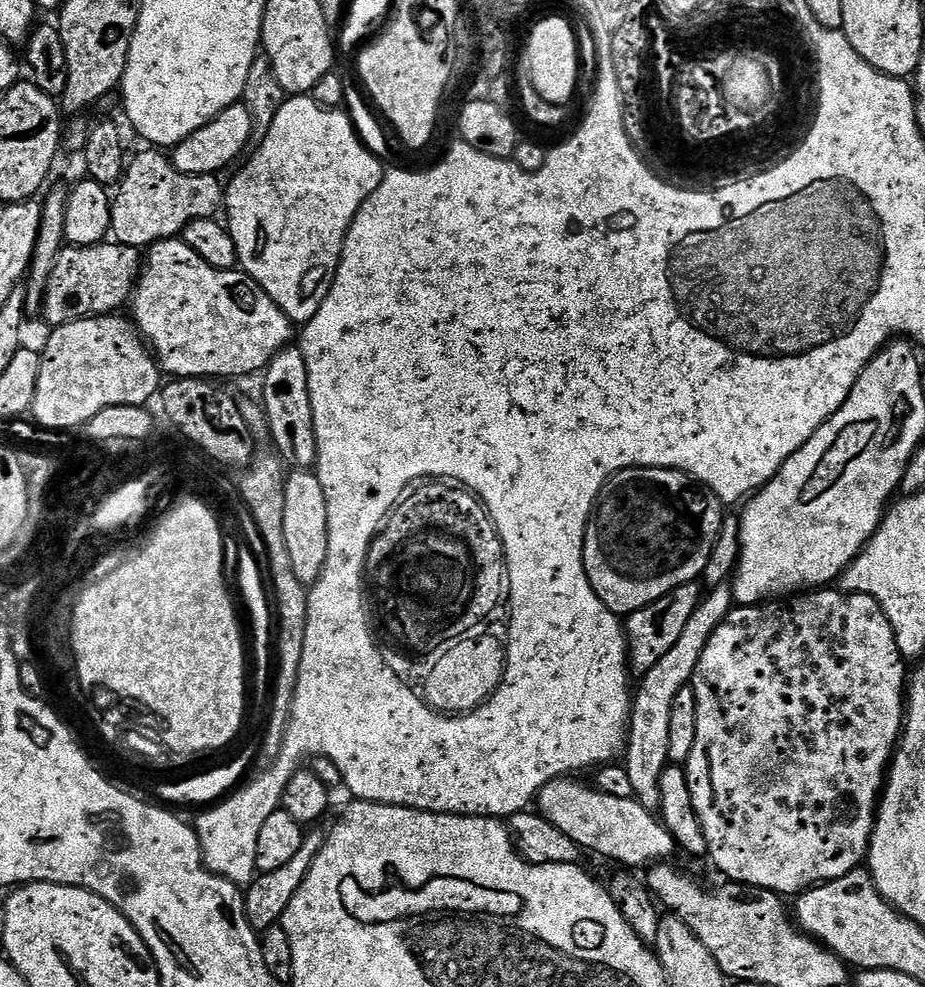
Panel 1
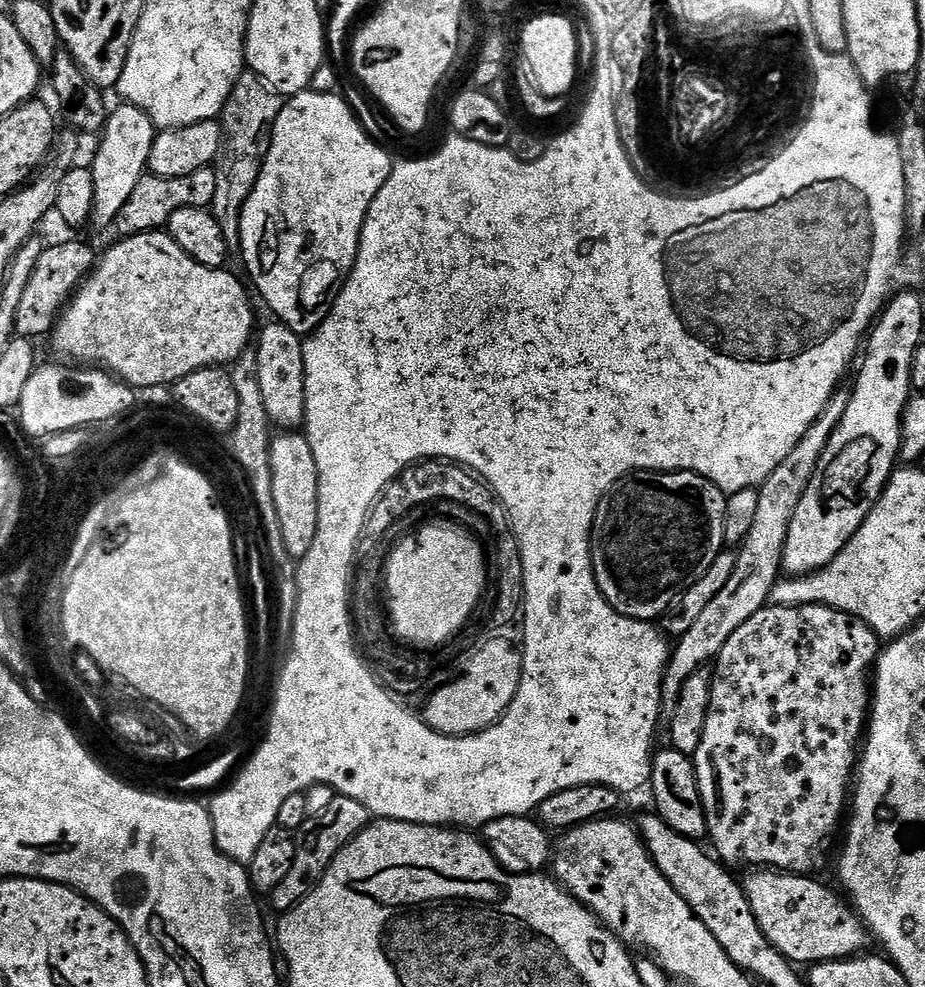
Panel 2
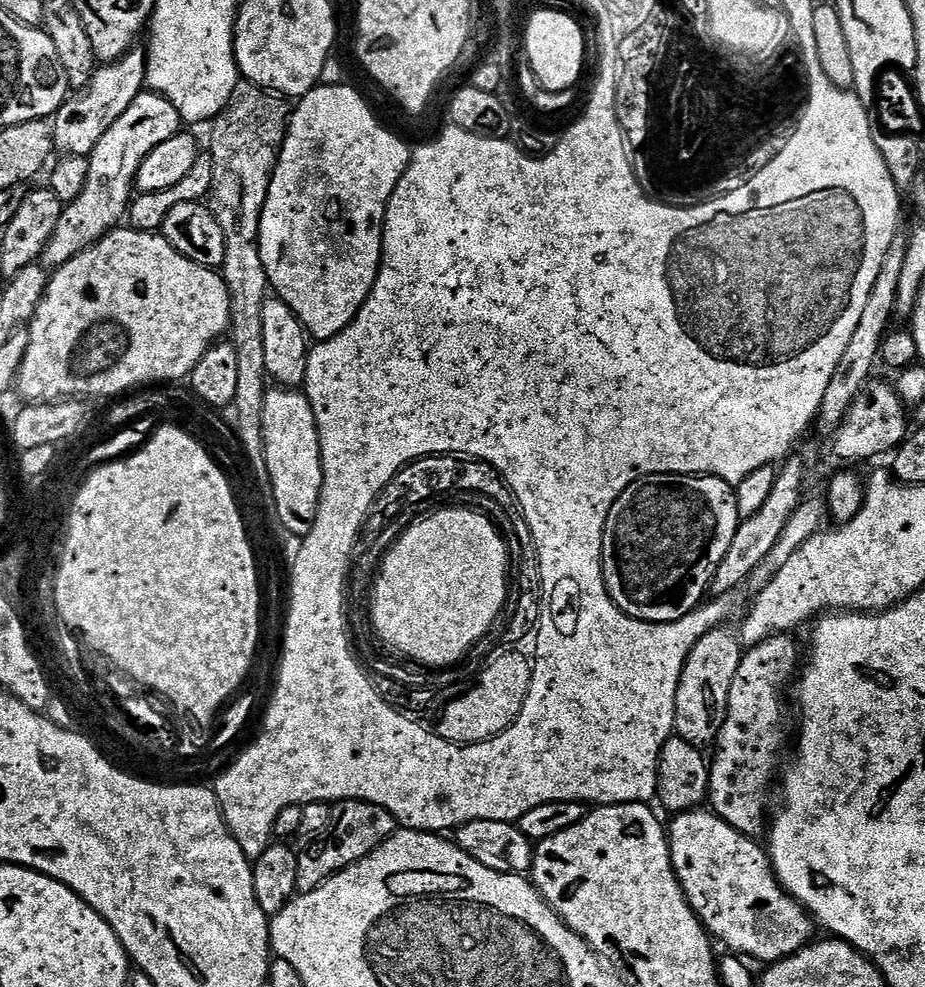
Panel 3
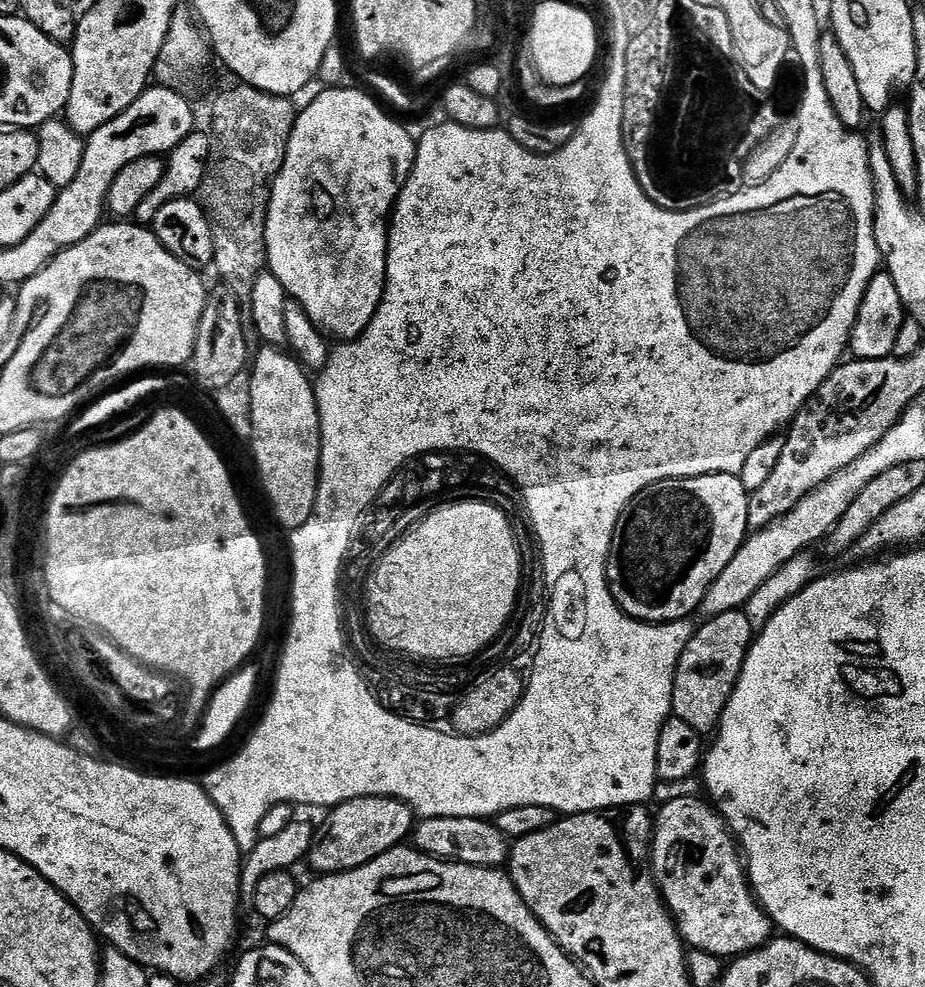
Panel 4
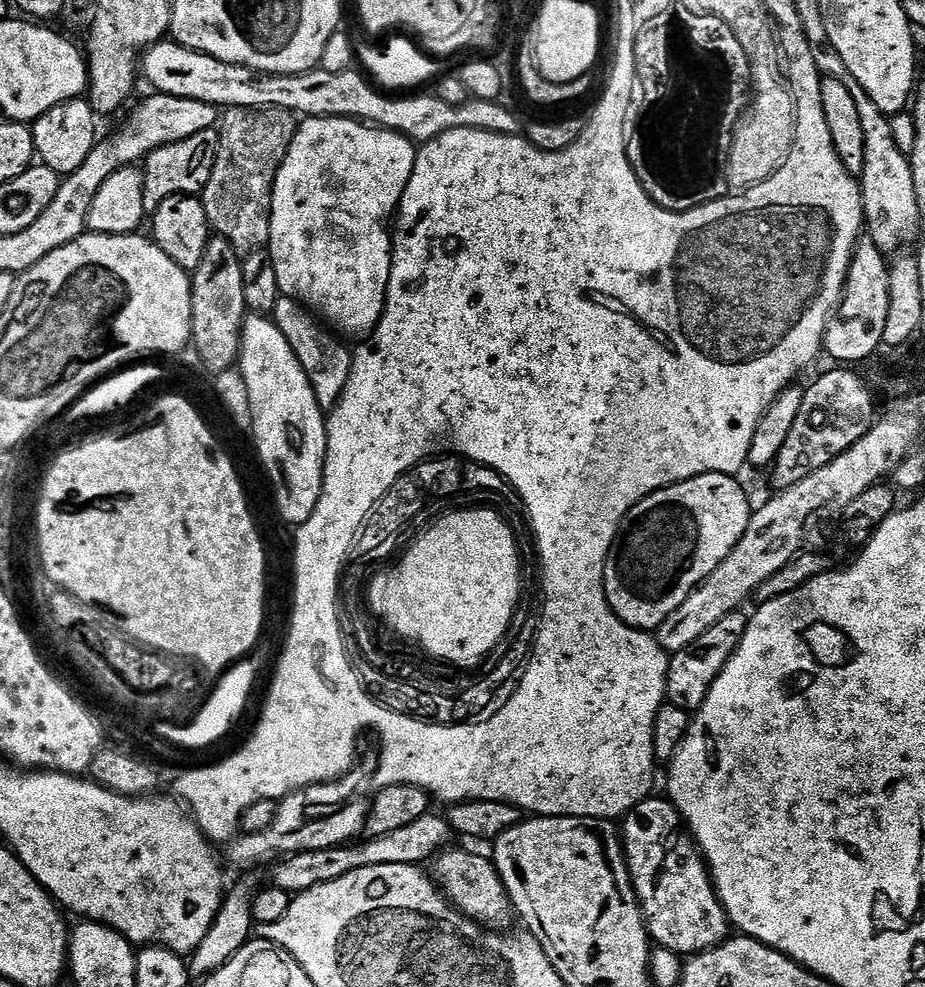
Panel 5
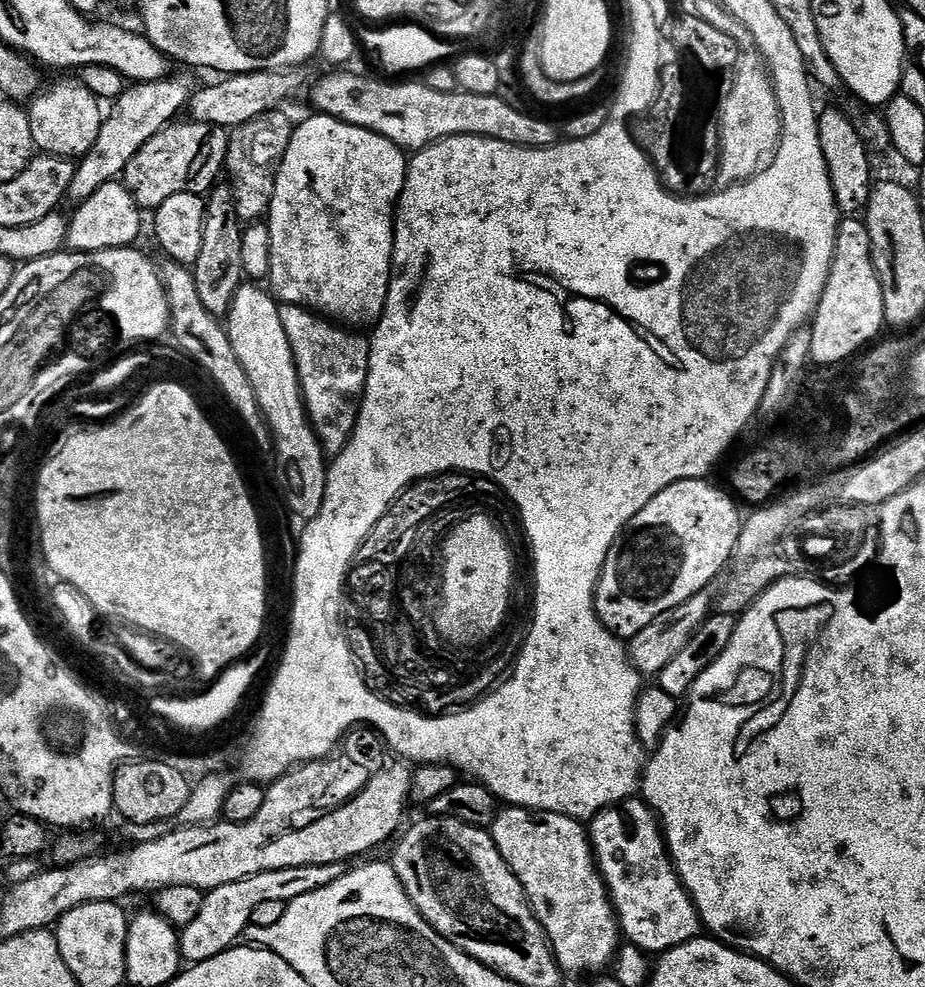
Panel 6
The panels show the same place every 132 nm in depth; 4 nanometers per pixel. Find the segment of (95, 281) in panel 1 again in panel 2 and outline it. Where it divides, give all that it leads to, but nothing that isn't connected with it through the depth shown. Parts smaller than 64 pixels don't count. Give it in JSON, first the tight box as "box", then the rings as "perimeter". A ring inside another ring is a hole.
{"box":[16,240,98,337],"perimeter":[[[68,240],[65,244],[45,247],[42,258],[38,258],[38,266],[34,266],[34,274],[30,274],[30,286],[22,293],[22,306],[18,306],[16,330],[21,337],[47,337],[56,327],[61,312],[68,307],[68,301],[76,294],[77,288],[87,280],[88,275],[98,263],[97,253],[92,253],[88,244],[80,240]]]}

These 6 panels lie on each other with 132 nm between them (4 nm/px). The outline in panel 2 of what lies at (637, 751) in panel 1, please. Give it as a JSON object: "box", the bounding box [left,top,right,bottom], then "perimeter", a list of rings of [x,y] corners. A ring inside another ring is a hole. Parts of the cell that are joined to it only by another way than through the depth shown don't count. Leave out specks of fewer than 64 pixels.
{"box":[662,390,849,710],"perimeter":[[[838,390],[830,398],[826,410],[818,414],[814,426],[802,434],[802,442],[786,454],[786,459],[766,478],[758,491],[758,514],[754,518],[754,526],[750,534],[746,534],[744,543],[739,545],[734,574],[730,574],[730,582],[725,588],[714,594],[710,606],[702,610],[702,615],[694,621],[694,626],[686,630],[684,636],[675,641],[674,649],[668,658],[668,668],[664,671],[662,682],[662,698],[664,708],[671,710],[676,707],[678,698],[682,694],[682,686],[686,686],[686,678],[715,661],[716,655],[730,642],[730,634],[734,634],[740,626],[750,622],[758,610],[762,610],[769,603],[772,588],[782,576],[782,561],[784,559],[784,544],[788,540],[790,522],[794,518],[794,510],[798,510],[798,502],[802,502],[802,494],[812,480],[816,467],[820,464],[822,454],[838,426],[842,416],[846,414],[849,393]]]}

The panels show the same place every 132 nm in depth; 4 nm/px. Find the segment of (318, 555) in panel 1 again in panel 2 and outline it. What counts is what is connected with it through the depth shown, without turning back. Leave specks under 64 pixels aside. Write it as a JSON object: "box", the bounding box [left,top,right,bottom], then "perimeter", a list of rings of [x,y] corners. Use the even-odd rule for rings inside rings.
{"box":[270,430,318,562],"perimeter":[[[296,430],[277,435],[270,450],[270,466],[274,478],[274,506],[278,506],[282,539],[286,541],[288,555],[298,562],[310,546],[314,546],[314,534],[318,534],[318,466],[307,435]]]}

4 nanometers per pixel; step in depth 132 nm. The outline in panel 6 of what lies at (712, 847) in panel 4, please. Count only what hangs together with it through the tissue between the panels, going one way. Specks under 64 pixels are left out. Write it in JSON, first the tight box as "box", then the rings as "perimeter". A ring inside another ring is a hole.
{"box":[590,798,702,954],"perimeter":[[[629,798],[619,806],[604,808],[590,821],[590,839],[592,850],[600,875],[612,897],[612,906],[616,909],[623,939],[629,945],[636,945],[645,954],[663,954],[670,948],[676,948],[697,939],[702,932],[700,913],[681,880],[676,865],[668,854],[663,831],[651,808],[640,798]]]}

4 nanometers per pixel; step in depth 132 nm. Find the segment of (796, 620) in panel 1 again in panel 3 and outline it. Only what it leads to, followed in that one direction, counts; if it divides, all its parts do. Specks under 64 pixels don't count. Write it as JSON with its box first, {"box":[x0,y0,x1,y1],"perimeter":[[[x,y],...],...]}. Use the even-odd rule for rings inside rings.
{"box":[707,634,798,838],"perimeter":[[[777,634],[770,636],[762,642],[758,642],[757,645],[749,647],[747,651],[741,655],[740,665],[738,670],[734,674],[734,678],[730,682],[730,692],[728,694],[728,705],[724,710],[724,720],[720,723],[720,729],[716,734],[714,741],[714,747],[710,752],[710,763],[708,765],[708,799],[707,803],[710,805],[711,811],[715,812],[716,815],[722,817],[730,826],[734,826],[734,830],[738,830],[742,834],[751,836],[753,838],[759,837],[765,831],[766,820],[763,820],[764,816],[764,803],[768,800],[768,787],[772,784],[772,775],[777,772],[781,767],[780,764],[780,751],[784,748],[784,687],[788,684],[788,679],[795,677],[798,672],[798,664],[796,668],[796,644],[792,641],[793,637],[788,634]]]}

